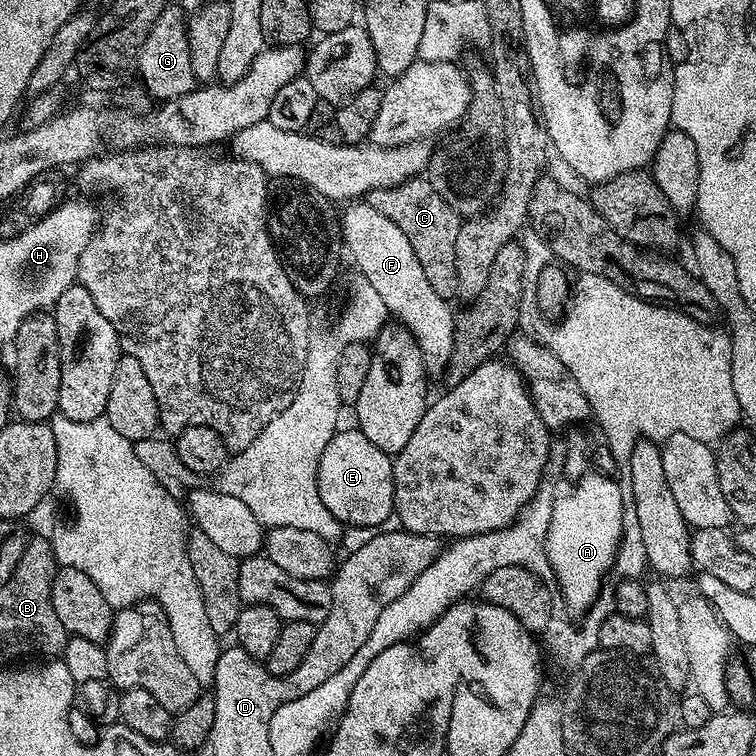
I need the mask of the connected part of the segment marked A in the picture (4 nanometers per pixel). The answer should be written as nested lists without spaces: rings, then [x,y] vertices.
[[[592,472],[582,474],[575,484],[577,485],[568,494],[557,499],[555,497],[551,501],[551,518],[544,548],[547,550],[547,557],[550,558],[555,583],[558,582],[560,586],[563,603],[574,608],[583,608],[592,606],[599,599],[597,596],[602,580],[606,572],[608,574],[613,567],[626,529],[626,494],[625,491],[623,494],[612,479]]]

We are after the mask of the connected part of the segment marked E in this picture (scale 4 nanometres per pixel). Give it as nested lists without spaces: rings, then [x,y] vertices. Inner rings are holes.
[[[355,427],[337,430],[318,462],[318,492],[324,506],[344,526],[353,524],[356,528],[375,529],[394,512],[392,502],[393,457],[378,450],[366,434]]]

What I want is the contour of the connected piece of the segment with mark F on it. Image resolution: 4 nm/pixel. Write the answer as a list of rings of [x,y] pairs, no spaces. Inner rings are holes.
[[[352,202],[345,208],[348,209],[345,212],[343,209],[340,216],[340,230],[347,255],[348,252],[352,255],[362,280],[378,290],[378,296],[386,302],[389,313],[406,325],[410,334],[414,334],[425,373],[432,378],[443,377],[452,363],[455,346],[457,317],[452,312],[453,305],[430,286],[426,270],[422,270],[422,262],[418,262],[418,254],[414,254],[414,246],[410,246],[410,238],[406,238],[406,234],[402,234],[386,214],[374,210],[374,206],[366,202]]]

